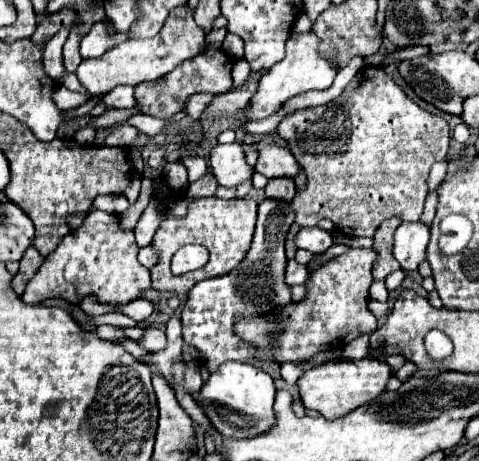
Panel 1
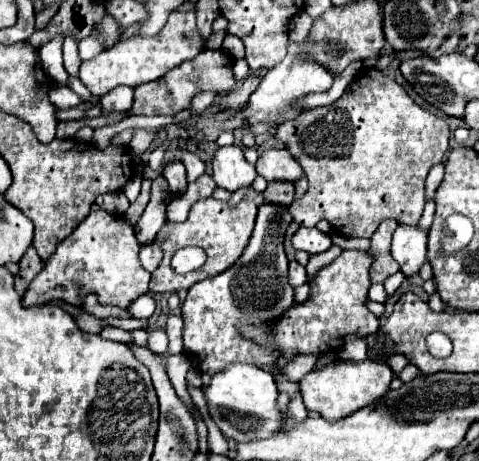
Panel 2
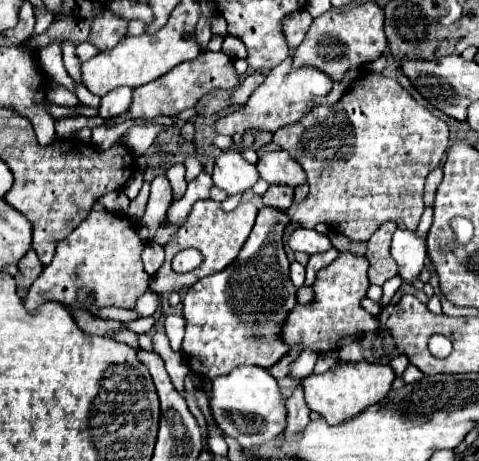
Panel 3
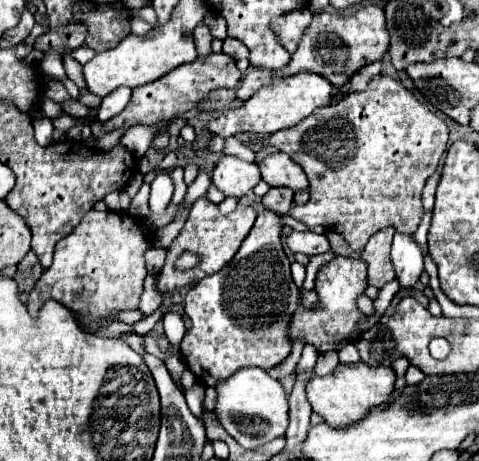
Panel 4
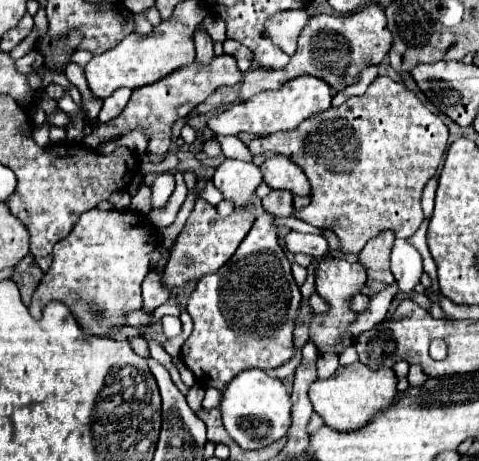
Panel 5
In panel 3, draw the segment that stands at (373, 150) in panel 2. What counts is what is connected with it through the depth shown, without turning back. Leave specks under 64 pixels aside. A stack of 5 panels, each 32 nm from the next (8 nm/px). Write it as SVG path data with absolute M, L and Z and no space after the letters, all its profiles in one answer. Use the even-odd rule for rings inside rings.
M370 74L364 88L348 90L332 106L316 106L298 124L290 124L274 132L272 142L300 162L310 186L308 198L300 204L292 204L286 214L306 228L314 228L324 222L352 242L368 242L370 236L386 222L396 222L398 228L416 230L424 212L424 182L440 164L444 150L448 148L448 126L444 120L420 106L396 80Z

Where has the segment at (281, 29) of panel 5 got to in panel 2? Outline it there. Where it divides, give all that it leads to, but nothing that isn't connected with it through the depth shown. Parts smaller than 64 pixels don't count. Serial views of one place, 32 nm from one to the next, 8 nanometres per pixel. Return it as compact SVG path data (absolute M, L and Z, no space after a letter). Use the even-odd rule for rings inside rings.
M306 12L294 16L294 18L292 18L292 24L288 24L288 36L290 36L288 40L290 40L290 42L300 42L302 38L308 36L310 26L312 26L312 18L310 18Z

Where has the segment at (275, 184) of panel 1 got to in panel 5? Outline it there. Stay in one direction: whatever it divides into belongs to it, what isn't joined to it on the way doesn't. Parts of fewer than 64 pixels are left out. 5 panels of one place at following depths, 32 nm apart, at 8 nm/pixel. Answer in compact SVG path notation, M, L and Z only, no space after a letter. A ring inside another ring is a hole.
M272 190L270 196L266 196L262 200L262 206L268 214L272 214L274 218L288 218L292 216L294 212L294 206L292 206L292 194L290 192L276 192Z

